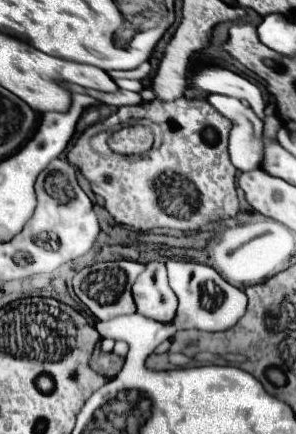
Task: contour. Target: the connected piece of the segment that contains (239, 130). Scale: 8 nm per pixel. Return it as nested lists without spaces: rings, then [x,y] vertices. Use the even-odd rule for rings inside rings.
[[[208,95],[208,101],[232,121],[230,131],[230,159],[238,171],[252,171],[260,167],[260,127],[256,113],[234,97]]]

